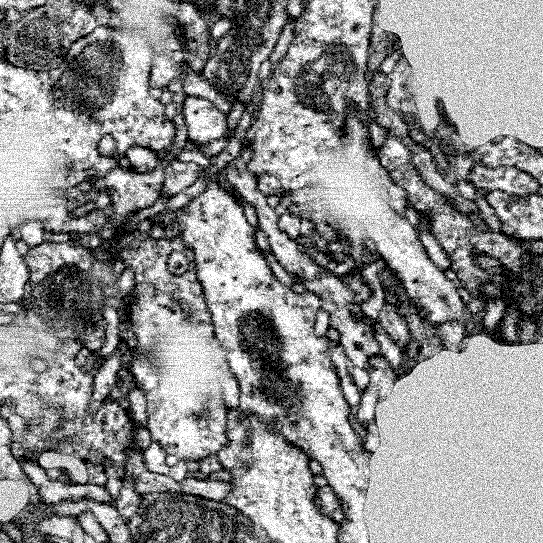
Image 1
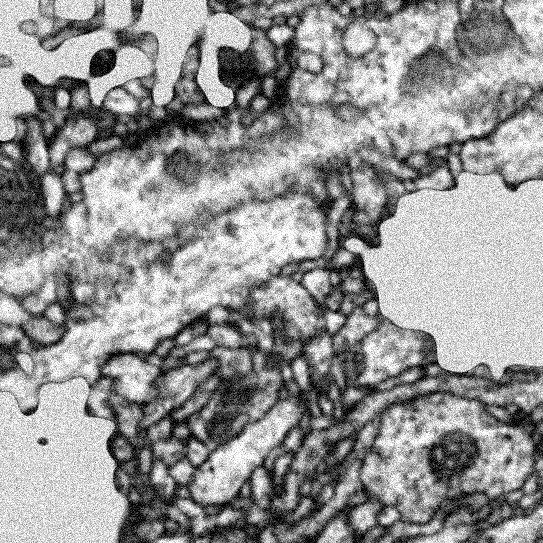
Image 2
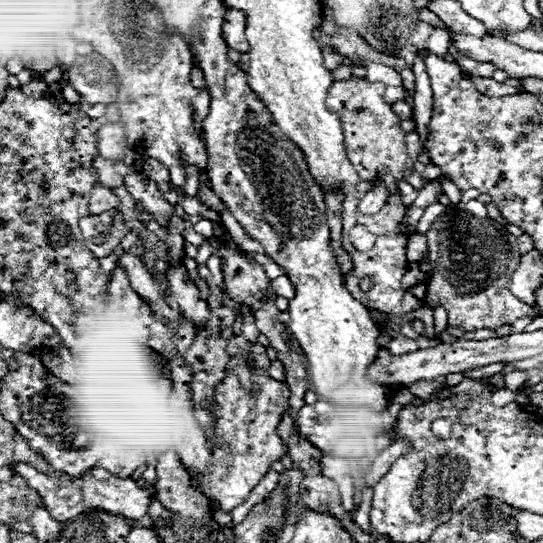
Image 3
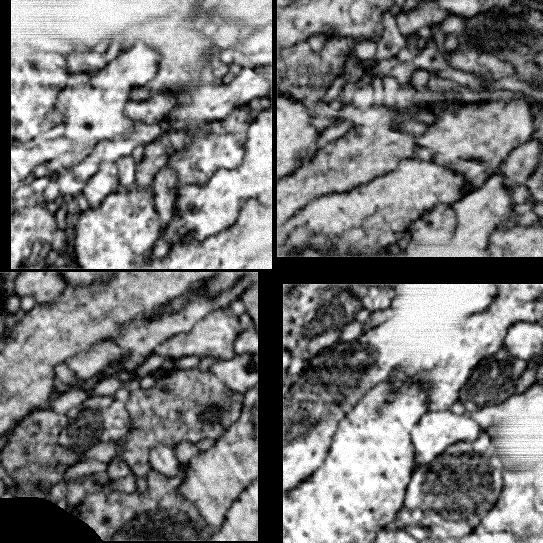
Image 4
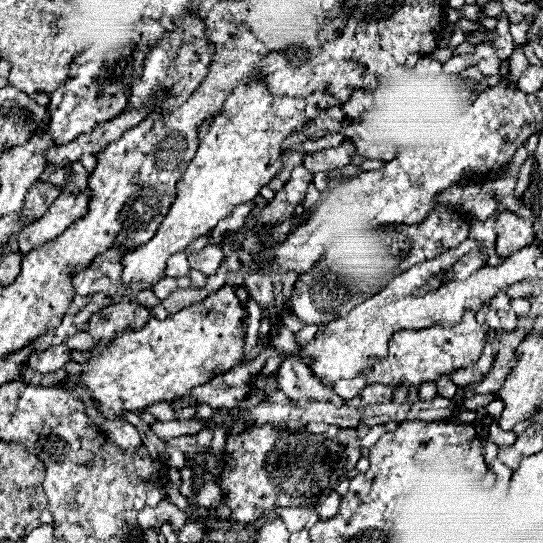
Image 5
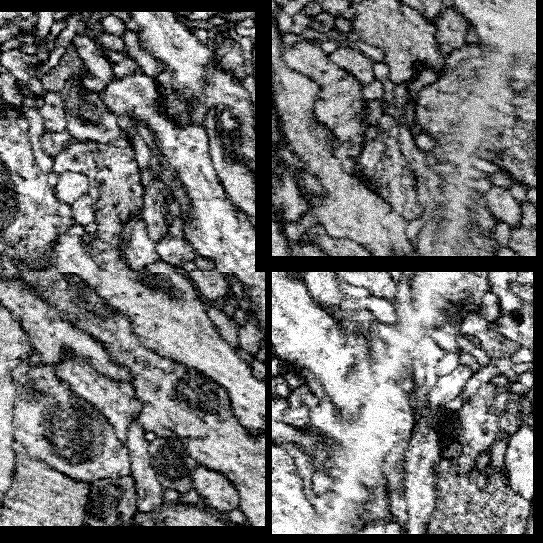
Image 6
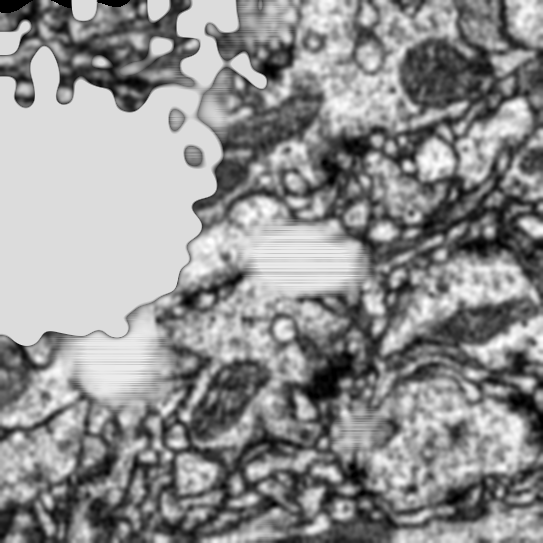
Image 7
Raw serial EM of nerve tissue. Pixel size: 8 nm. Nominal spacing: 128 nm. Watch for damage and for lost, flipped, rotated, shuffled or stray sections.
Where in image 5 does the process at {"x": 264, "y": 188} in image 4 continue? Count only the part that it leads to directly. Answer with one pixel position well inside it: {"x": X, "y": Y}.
{"x": 348, "y": 347}

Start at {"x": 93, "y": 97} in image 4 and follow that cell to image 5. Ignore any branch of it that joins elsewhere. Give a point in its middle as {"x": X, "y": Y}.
{"x": 538, "y": 375}

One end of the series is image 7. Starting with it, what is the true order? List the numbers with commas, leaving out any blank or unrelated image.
7, 2, 1, 3, 5, 6, 4

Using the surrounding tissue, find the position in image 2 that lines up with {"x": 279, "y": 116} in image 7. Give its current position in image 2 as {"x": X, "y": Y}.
{"x": 272, "y": 138}

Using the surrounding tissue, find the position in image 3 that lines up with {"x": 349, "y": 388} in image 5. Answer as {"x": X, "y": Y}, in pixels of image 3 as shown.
{"x": 393, "y": 202}

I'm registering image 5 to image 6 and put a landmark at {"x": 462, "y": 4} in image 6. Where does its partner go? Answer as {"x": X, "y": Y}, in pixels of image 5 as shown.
{"x": 536, "y": 466}

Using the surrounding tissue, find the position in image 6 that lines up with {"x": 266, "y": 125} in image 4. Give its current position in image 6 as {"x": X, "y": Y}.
{"x": 411, "y": 229}

